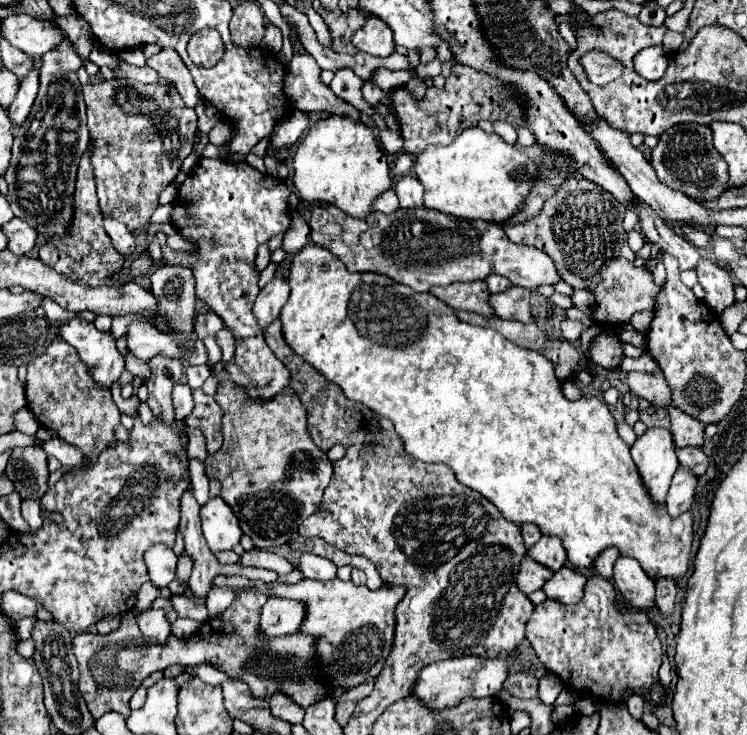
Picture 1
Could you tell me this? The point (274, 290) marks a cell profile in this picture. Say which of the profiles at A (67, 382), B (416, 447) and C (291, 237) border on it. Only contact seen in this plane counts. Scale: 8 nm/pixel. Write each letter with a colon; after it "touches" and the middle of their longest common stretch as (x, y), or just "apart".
A: apart
B: touches (287, 297)
C: apart

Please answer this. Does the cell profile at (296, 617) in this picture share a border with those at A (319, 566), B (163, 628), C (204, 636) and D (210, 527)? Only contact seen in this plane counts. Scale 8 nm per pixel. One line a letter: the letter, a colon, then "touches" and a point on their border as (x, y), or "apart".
A: apart
B: apart
C: touches (260, 630)
D: apart

